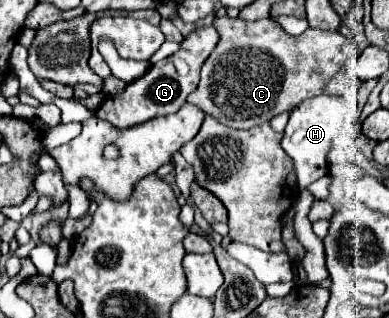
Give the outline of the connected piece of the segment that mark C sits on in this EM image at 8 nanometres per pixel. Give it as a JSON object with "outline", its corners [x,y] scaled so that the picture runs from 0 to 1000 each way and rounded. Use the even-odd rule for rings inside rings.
{"outline":[[[566,53],[550,60],[550,79],[566,104],[566,129],[519,204],[514,267],[499,292],[488,292],[483,318],[509,330],[524,355],[550,362],[576,393],[602,406],[643,406],[668,387],[689,387],[699,368],[756,343],[792,305],[812,305],[823,292],[864,292],[869,261],[879,255],[879,223],[889,198],[889,123],[864,97],[828,91],[787,91],[776,110],[740,110],[710,66],[668,60],[653,72]]]}

